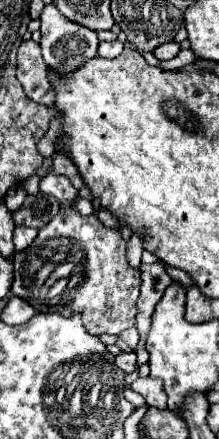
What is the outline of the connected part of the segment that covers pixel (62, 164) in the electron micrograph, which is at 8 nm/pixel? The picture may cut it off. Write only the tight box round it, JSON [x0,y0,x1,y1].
[52,154,84,190]

